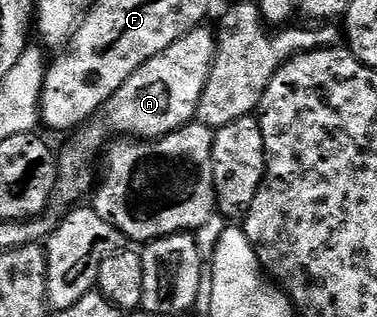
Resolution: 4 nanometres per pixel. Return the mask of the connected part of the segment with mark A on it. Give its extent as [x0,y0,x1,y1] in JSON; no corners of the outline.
[55,27,217,206]

